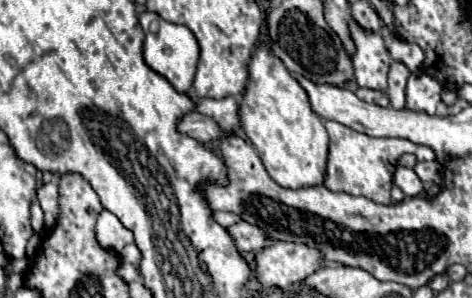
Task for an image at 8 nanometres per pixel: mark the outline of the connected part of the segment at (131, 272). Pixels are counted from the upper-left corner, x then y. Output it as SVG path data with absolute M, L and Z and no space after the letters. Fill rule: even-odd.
M120 262L116 272L118 272L118 276L120 276L124 282L132 282L132 280L138 280L138 270L136 270L136 266L132 266L132 264Z

